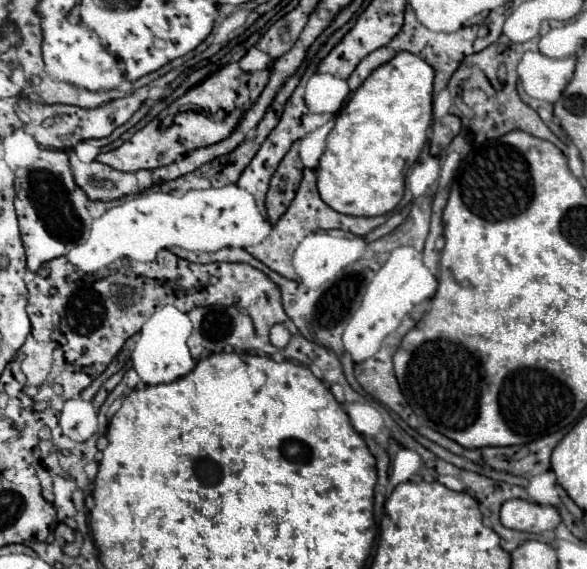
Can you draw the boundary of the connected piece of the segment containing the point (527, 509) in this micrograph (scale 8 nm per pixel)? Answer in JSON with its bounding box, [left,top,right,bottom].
[500,500,562,534]

